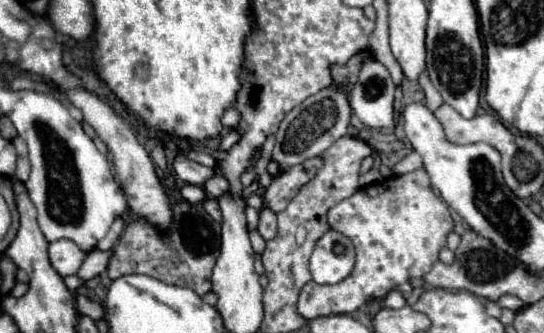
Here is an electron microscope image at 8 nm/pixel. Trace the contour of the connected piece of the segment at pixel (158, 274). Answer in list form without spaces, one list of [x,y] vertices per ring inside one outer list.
[[[188,202],[174,206],[176,226],[168,234],[160,234],[154,226],[148,226],[144,220],[130,222],[112,248],[108,262],[108,276],[112,280],[124,274],[146,274],[166,284],[192,288],[198,296],[210,292],[210,274],[220,250],[220,224],[214,222],[206,210],[196,208]]]

